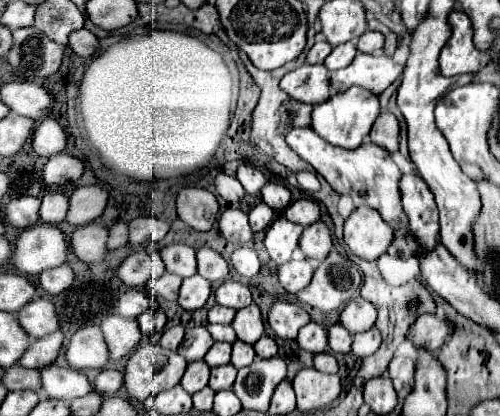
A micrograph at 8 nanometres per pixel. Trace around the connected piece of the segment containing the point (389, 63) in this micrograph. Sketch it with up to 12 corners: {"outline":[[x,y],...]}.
{"outline":[[358,52],[332,72],[336,94],[360,86],[382,94],[402,74],[386,54]]}

